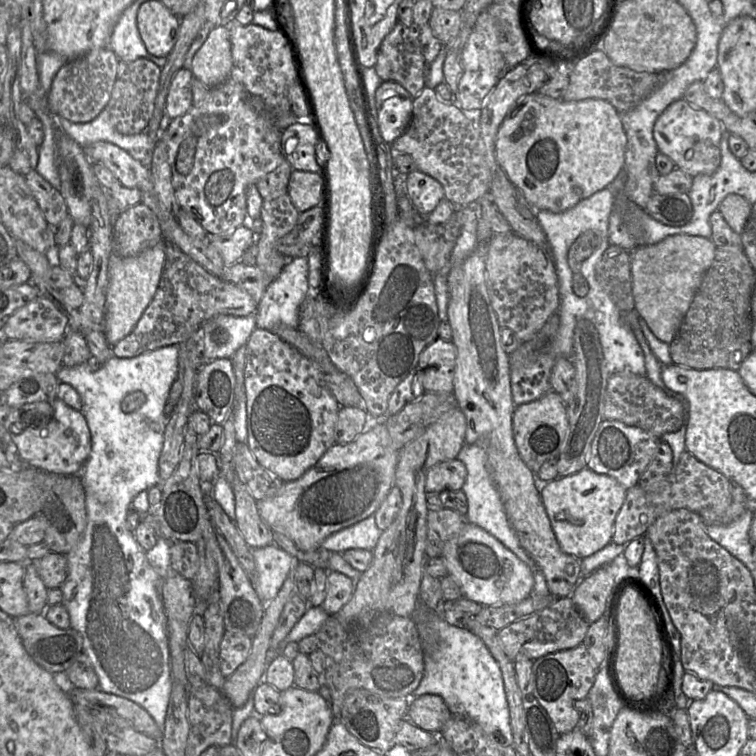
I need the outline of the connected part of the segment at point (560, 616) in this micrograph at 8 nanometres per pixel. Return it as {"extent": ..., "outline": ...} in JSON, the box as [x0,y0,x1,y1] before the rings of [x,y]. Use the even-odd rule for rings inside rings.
{"extent":[499,597,589,661],"outline":[[[564,597],[555,599],[546,608],[499,630],[499,639],[505,654],[512,661],[520,658],[535,661],[547,654],[577,647],[583,643],[589,626],[572,598]]]}

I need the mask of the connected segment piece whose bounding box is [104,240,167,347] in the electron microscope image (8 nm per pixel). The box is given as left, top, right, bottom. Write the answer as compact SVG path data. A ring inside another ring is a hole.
M161 240L132 257L120 257L111 252L108 261L108 286L104 318L104 334L111 347L131 333L152 301L165 263L166 245L167 243Z

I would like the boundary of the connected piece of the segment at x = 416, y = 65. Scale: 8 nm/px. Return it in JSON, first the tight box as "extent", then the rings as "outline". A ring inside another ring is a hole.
{"extent":[375,21,426,98],"outline":[[[397,21],[394,28],[382,41],[375,69],[383,81],[394,81],[402,85],[415,98],[426,86],[426,67],[420,43],[421,28],[412,25],[405,25]]]}

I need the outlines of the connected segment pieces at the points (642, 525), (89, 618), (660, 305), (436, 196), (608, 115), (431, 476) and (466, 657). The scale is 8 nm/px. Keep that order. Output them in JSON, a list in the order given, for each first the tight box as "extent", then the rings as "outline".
[{"extent":[611,450,732,545],"outline":[[[684,450],[663,490],[648,493],[638,484],[627,490],[625,501],[615,519],[611,542],[622,545],[642,537],[657,518],[672,510],[687,509],[698,513],[704,508],[710,508],[715,512],[725,512],[732,502],[730,480]]]},{"extent":[56,344,179,730],"outline":[[[172,344],[144,352],[131,358],[119,358],[113,355],[105,362],[103,367],[97,371],[92,371],[86,361],[73,367],[62,366],[56,373],[60,382],[70,384],[80,394],[82,399],[81,412],[87,421],[91,435],[91,452],[87,461],[83,465],[80,474],[85,490],[87,525],[79,543],[70,552],[65,554],[68,564],[68,573],[66,579],[59,587],[63,593],[61,604],[68,611],[70,628],[76,630],[82,637],[82,653],[88,656],[93,665],[98,677],[98,689],[105,693],[121,696],[137,703],[152,716],[161,730],[165,724],[168,704],[173,687],[173,678],[170,668],[170,651],[167,637],[166,615],[160,597],[160,576],[155,572],[147,560],[146,552],[137,543],[134,532],[131,532],[127,528],[126,520],[130,509],[133,509],[132,500],[134,497],[140,492],[148,491],[148,489],[159,484],[158,462],[163,448],[164,432],[167,425],[164,406],[168,399],[170,388],[173,382],[178,378],[178,357],[179,345]]]},{"extent":[629,235,716,344],"outline":[[[671,235],[656,244],[629,251],[635,310],[660,341],[670,344],[674,339],[705,272],[714,260],[716,249],[712,239]]]},{"extent":[404,169,445,216],"outline":[[[418,169],[404,176],[404,187],[414,208],[422,216],[430,214],[445,198],[442,184]]]},{"extent":[495,92,627,213],"outline":[[[539,92],[526,94],[508,109],[496,136],[495,155],[498,164],[503,168],[511,183],[521,191],[529,205],[538,210],[548,210],[553,213],[560,213],[573,208],[580,201],[589,198],[596,192],[608,187],[619,174],[624,166],[627,137],[620,119],[620,113],[609,102],[602,99],[589,98],[581,101],[564,101],[551,98]]]},{"extent":[426,459,467,492],"outline":[[[459,459],[448,460],[433,466],[427,474],[426,492],[459,491],[466,481],[467,469]]]},{"extent":[413,603,512,746],"outline":[[[421,603],[428,621],[435,623],[440,640],[436,650],[424,654],[424,674],[413,696],[435,694],[443,698],[453,716],[464,718],[493,736],[504,746],[512,746],[510,710],[498,662],[476,634],[465,627],[447,623]]]}]

